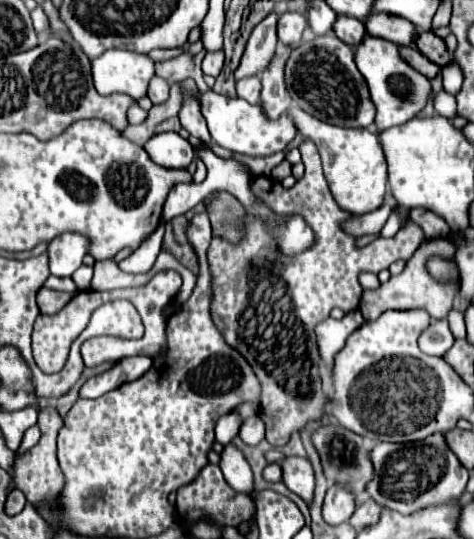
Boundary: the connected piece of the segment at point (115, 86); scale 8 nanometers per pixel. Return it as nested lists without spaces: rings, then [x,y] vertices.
[[[108,49],[92,61],[92,79],[100,95],[126,93],[134,99],[146,95],[148,81],[154,77],[154,61],[136,51]]]

